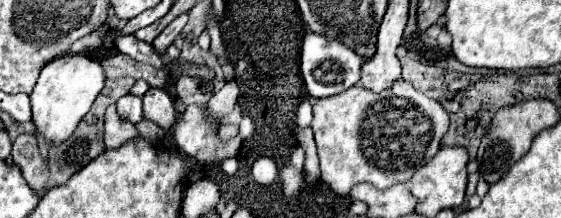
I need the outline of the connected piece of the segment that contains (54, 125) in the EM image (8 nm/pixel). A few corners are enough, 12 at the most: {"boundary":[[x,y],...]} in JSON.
{"boundary":[[100,58],[48,62],[30,94],[52,144],[70,138],[102,92]]}

